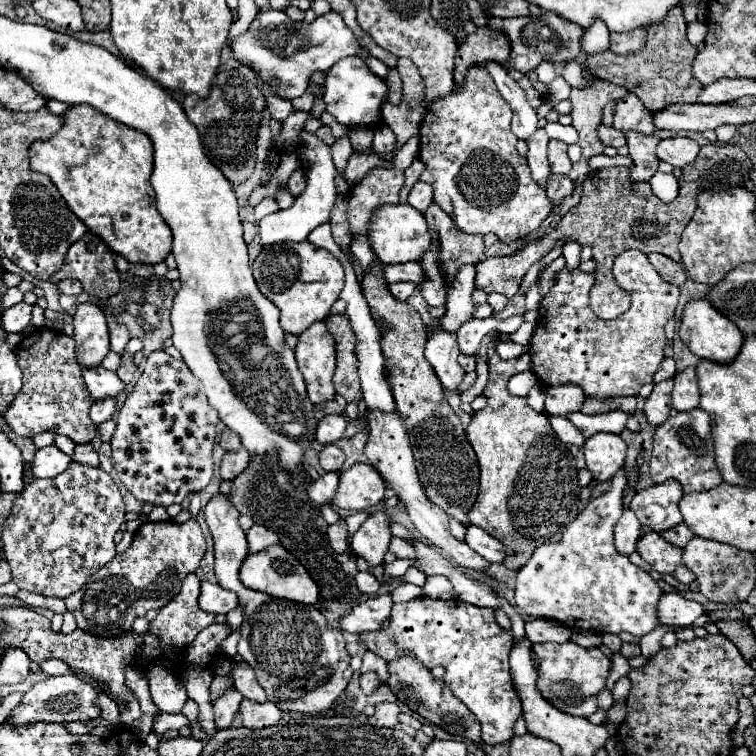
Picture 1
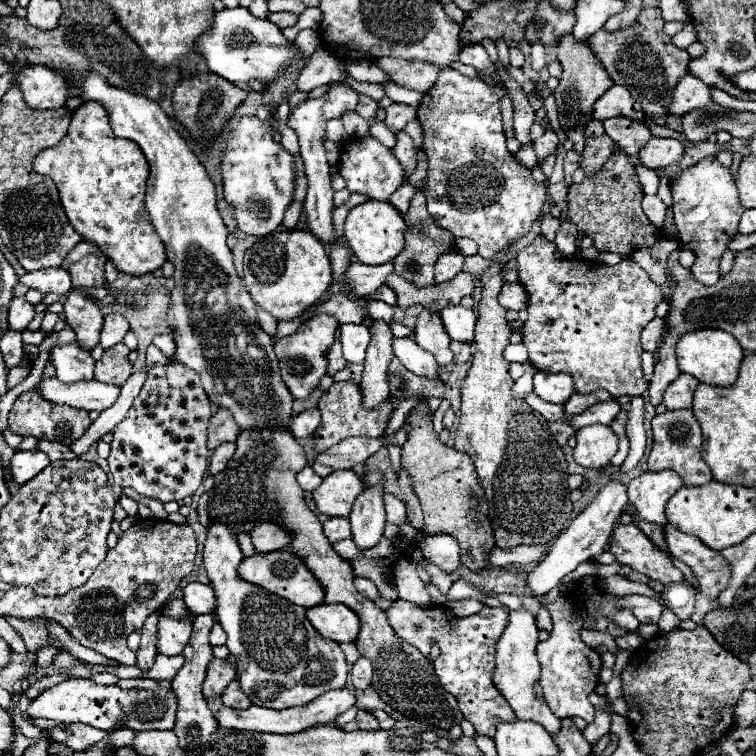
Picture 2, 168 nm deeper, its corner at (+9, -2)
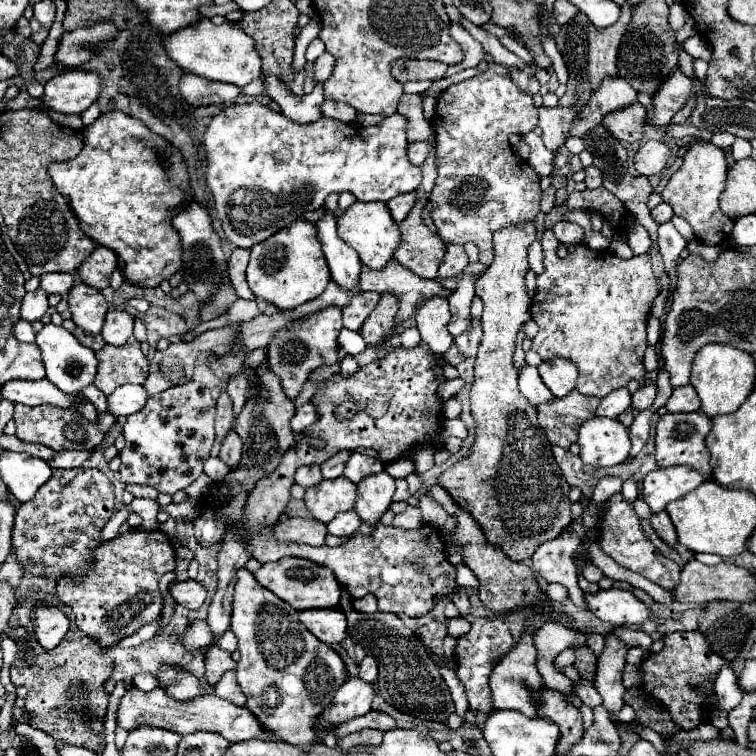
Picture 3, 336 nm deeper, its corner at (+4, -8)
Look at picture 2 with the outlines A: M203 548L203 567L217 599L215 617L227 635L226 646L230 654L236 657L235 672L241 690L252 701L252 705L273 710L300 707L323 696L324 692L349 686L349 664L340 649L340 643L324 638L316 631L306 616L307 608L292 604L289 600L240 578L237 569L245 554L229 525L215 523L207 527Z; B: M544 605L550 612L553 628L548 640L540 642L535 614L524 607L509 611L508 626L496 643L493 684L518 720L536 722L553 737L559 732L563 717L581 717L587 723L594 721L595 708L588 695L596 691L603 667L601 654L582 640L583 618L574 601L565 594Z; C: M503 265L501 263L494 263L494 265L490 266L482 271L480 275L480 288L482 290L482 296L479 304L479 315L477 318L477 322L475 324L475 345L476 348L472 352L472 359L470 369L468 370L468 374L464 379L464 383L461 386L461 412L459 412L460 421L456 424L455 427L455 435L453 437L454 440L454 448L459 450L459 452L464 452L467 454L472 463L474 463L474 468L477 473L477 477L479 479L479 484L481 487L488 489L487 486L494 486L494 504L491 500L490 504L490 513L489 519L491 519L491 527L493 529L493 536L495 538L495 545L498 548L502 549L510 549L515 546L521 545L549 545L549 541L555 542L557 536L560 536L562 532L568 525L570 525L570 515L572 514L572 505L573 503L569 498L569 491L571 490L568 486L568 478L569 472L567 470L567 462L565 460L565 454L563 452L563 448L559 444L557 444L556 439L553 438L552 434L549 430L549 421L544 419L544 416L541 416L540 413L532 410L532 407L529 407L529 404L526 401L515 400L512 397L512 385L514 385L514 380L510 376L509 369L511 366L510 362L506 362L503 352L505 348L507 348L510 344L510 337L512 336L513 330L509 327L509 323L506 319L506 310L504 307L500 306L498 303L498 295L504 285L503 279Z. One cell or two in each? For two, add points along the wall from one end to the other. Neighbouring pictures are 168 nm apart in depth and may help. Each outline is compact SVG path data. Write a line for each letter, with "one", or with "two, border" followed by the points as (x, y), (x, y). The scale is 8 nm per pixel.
A: one
B: two, border (538, 641), (535, 645), (535, 654), (540, 665), (539, 686), (549, 709), (561, 718)
C: one

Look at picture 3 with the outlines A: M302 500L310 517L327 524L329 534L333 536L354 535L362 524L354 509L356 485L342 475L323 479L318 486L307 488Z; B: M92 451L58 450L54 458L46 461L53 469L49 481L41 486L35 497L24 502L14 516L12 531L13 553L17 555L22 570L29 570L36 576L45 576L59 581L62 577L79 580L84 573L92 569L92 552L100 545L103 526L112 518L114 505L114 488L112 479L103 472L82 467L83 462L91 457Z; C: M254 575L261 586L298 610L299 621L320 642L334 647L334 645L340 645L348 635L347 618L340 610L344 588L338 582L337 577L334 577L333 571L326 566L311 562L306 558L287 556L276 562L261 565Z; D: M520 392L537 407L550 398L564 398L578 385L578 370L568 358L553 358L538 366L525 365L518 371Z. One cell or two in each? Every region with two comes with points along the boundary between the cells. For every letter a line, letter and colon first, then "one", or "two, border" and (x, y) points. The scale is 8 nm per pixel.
A: two, border (353, 509), (337, 513), (327, 524)
B: two, border (81, 467), (67, 469), (53, 469)
C: two, border (339, 607), (309, 608), (298, 611)
D: two, border (538, 367), (542, 382), (554, 396)

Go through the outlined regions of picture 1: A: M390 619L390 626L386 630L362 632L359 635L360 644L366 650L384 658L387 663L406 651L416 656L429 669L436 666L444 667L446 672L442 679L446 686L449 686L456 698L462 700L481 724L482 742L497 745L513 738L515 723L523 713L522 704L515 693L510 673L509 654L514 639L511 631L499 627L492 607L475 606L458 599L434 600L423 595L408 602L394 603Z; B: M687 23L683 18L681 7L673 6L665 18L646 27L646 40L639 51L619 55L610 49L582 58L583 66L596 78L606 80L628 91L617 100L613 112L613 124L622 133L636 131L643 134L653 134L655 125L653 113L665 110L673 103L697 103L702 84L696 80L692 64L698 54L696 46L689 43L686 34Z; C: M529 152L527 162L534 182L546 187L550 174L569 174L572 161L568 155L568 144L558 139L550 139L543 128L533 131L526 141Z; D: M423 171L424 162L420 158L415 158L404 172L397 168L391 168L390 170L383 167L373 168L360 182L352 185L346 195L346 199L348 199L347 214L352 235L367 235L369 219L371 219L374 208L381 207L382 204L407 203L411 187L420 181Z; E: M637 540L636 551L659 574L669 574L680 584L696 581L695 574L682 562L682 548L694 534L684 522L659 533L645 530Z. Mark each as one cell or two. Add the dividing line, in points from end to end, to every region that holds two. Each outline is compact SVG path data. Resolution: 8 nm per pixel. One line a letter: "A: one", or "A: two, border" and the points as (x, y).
A: one
B: two, border (628, 92), (632, 91), (652, 113)
C: two, border (549, 138), (547, 143), (547, 161), (551, 172)
D: two, border (404, 172), (403, 183), (399, 191), (400, 202)
E: two, border (657, 533), (669, 541), (681, 549)

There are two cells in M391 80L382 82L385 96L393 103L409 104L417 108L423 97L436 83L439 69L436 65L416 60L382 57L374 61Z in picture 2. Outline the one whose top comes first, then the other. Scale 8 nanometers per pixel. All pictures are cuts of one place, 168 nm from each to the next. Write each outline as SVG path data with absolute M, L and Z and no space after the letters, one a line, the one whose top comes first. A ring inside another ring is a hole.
M382 57L374 61L391 80L401 88L426 94L436 83L439 69L436 65L416 60Z
M393 80L382 82L381 86L384 87L385 96L390 98L393 103L409 104L409 106L417 108L423 97L423 94L420 94L420 92L401 88L396 83L394 83Z

